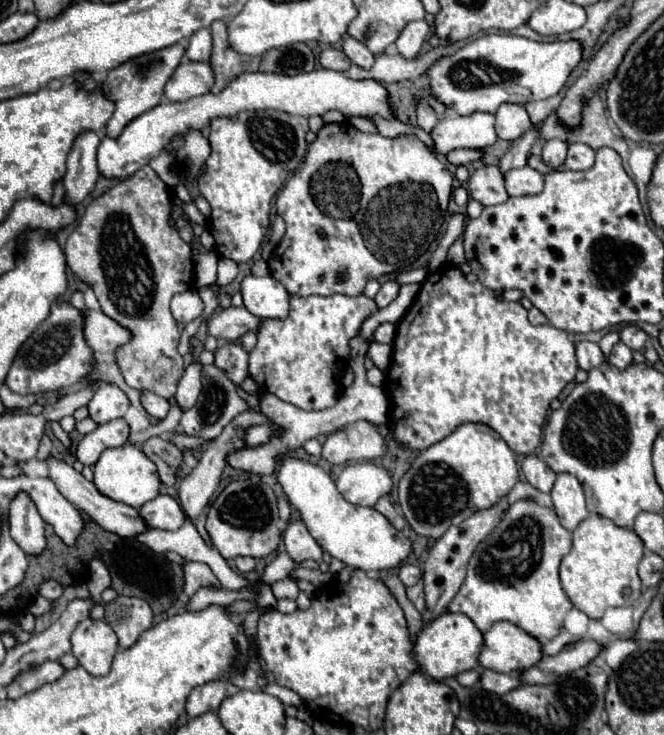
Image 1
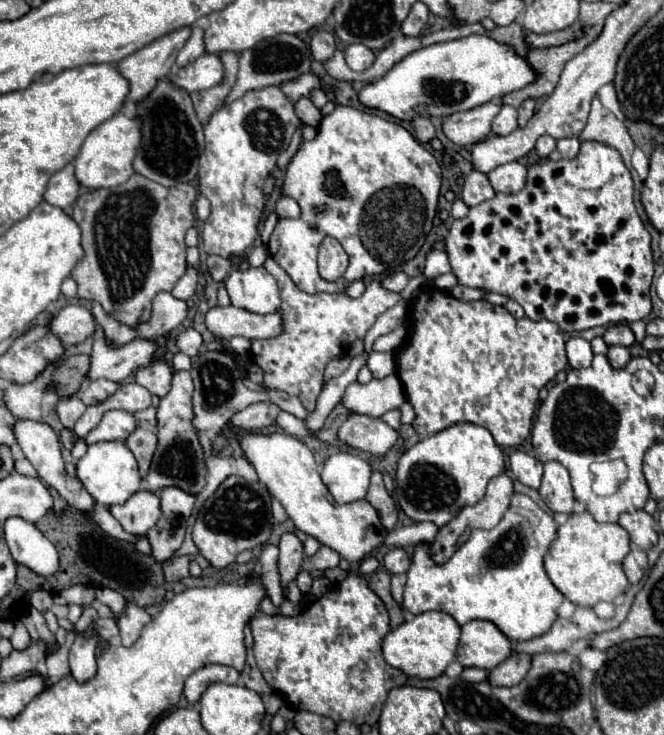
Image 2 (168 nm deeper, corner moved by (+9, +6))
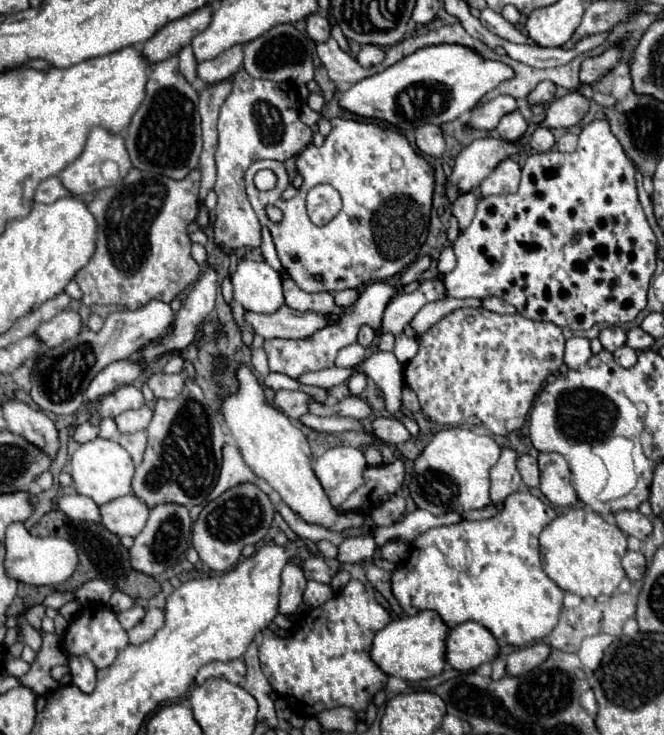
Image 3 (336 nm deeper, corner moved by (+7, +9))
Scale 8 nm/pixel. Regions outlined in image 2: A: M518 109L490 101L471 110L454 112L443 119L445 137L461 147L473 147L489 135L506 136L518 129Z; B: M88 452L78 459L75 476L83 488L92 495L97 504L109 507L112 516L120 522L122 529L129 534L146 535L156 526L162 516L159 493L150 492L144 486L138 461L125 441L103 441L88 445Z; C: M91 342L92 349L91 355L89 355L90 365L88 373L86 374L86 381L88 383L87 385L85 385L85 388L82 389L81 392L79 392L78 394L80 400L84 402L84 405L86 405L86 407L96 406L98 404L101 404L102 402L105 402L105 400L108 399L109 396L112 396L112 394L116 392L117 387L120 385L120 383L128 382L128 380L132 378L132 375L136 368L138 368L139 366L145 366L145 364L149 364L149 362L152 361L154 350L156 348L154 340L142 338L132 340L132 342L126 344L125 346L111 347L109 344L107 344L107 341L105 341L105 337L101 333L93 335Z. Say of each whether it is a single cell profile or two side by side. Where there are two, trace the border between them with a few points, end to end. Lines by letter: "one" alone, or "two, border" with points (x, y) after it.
A: two, border (501, 102), (497, 113), (491, 121), (490, 131), (492, 133)
B: two, border (142, 486), (123, 503), (109, 507)
C: two, border (88, 382), (105, 377), (118, 385)

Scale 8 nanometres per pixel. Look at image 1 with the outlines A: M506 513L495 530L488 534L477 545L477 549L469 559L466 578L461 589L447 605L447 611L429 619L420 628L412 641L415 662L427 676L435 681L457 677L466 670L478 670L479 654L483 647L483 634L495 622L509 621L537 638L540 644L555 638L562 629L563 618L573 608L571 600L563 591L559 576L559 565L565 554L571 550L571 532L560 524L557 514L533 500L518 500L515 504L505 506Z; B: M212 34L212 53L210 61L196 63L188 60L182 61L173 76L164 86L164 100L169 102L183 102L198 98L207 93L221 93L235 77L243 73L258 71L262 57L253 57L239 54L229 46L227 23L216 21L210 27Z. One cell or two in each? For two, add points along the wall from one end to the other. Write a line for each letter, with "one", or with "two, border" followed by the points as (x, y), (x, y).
A: two, border (447, 611), (464, 613), (481, 632)
B: two, border (210, 61), (214, 75), (214, 83), (209, 90), (210, 92)

